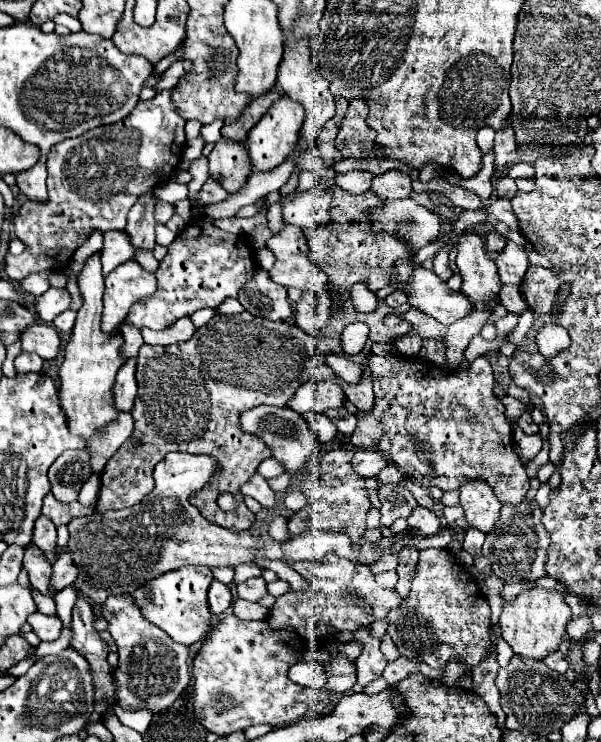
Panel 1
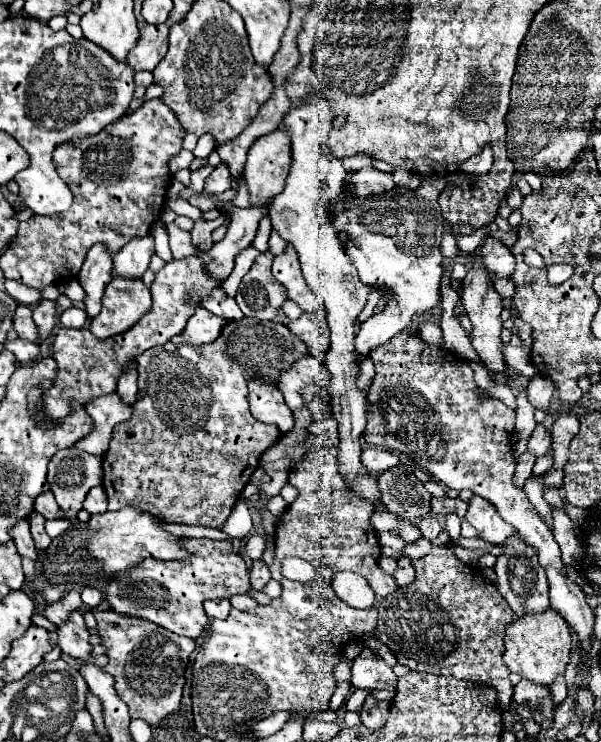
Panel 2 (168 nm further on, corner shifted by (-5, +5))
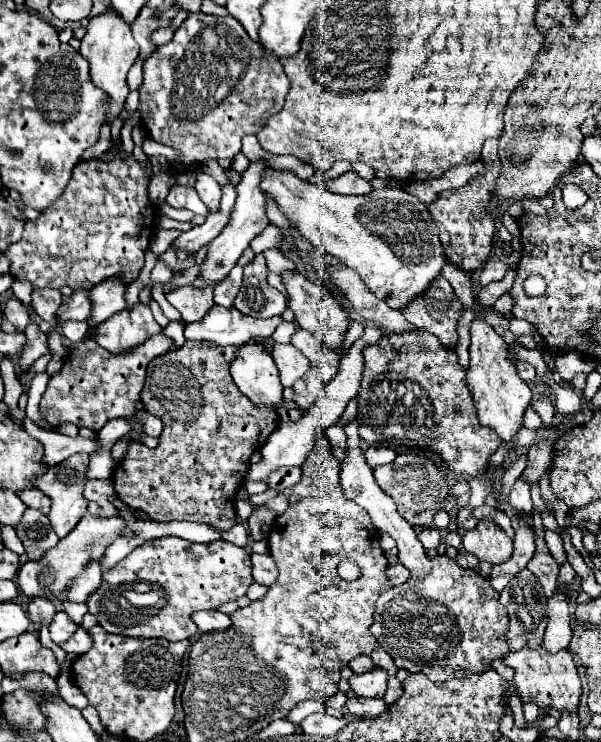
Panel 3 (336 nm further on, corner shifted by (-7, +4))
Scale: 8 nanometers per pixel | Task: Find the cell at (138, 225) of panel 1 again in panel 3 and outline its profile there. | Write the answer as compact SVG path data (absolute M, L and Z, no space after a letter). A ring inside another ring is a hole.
M106 280L98 286L92 288L90 292L90 300L92 300L92 312L90 312L90 326L102 324L104 320L108 320L114 312L124 310L126 302L124 302L124 292L126 286L118 280Z

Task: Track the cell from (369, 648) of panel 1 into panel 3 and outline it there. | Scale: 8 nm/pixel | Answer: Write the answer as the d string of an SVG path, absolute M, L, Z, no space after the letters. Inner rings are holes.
M374 668L366 674L354 674L348 682L356 696L362 698L382 698L386 692L386 680L388 674L382 668Z

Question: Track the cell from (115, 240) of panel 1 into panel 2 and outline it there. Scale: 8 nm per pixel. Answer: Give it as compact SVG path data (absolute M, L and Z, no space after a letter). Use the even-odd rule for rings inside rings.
M98 243L92 247L86 255L86 261L78 273L80 285L86 289L86 313L88 317L96 317L102 309L102 297L104 289L110 283L110 271L112 271L112 253L106 245Z

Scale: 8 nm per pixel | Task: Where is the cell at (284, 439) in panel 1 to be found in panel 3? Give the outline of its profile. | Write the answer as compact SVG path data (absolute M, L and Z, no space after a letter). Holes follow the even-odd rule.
M262 344L242 346L230 362L230 374L240 392L252 402L278 410L282 400L282 384L270 352L266 352Z

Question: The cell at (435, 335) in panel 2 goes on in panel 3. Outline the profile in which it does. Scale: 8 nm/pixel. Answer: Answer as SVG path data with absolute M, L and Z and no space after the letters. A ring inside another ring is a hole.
M440 274L414 304L402 308L402 314L410 324L418 330L426 330L434 334L444 348L456 348L458 344L458 320L462 316L464 306L454 296L450 282Z

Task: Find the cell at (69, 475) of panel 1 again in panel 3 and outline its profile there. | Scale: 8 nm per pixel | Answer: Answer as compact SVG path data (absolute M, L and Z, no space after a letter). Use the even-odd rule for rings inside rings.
M80 452L80 454L74 454L74 456L66 458L64 462L56 464L44 476L38 476L38 480L34 480L34 486L38 490L42 490L52 500L52 508L48 512L48 520L50 520L54 532L60 538L64 538L78 524L82 514L86 512L88 502L82 496L82 488L86 484L86 468L88 468L88 456L84 452Z

